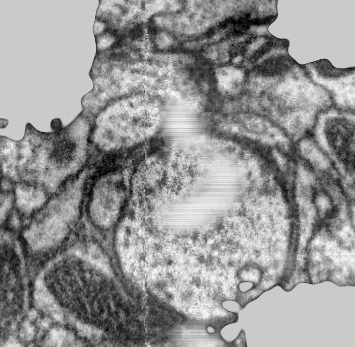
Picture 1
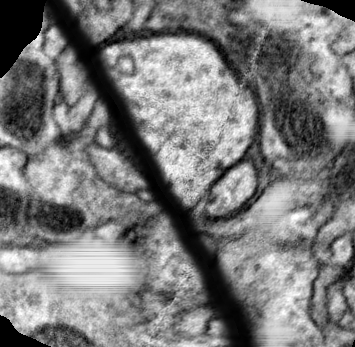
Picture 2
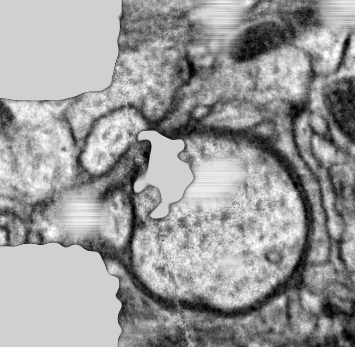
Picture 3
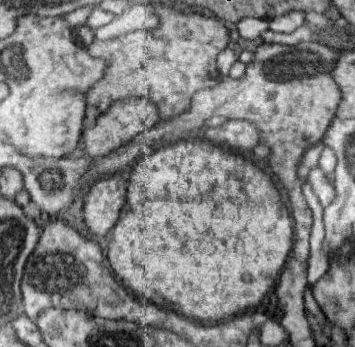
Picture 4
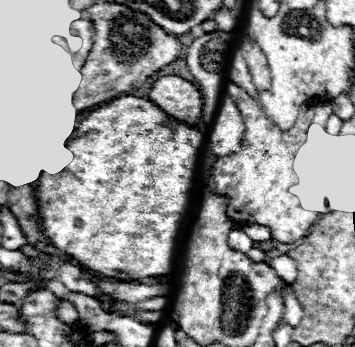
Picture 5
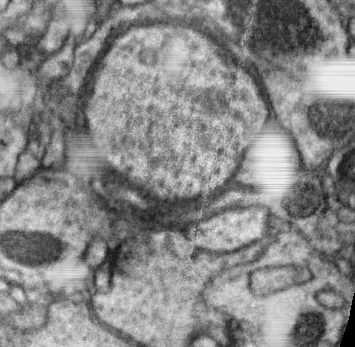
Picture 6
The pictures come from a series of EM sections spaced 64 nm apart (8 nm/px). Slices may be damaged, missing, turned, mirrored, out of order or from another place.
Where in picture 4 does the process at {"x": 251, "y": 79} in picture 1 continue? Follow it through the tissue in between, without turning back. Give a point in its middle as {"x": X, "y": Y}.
{"x": 288, "y": 92}

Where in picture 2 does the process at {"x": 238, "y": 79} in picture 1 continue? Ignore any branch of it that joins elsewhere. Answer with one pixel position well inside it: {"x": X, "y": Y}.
{"x": 112, "y": 232}

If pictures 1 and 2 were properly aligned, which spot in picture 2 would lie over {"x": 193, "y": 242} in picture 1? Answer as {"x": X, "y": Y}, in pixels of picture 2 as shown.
{"x": 171, "y": 115}

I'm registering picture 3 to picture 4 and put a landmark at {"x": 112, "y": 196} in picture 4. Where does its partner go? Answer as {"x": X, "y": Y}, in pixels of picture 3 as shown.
{"x": 120, "y": 212}

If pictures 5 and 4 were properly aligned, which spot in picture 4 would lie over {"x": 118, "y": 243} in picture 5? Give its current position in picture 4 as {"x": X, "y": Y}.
{"x": 254, "y": 237}

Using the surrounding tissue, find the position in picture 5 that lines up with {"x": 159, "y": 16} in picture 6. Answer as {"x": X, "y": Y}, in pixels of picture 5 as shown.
{"x": 31, "y": 207}

